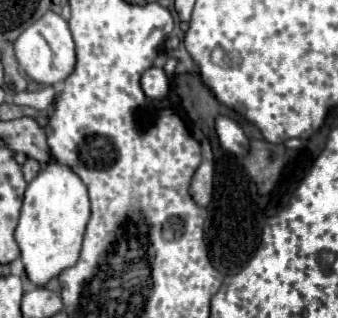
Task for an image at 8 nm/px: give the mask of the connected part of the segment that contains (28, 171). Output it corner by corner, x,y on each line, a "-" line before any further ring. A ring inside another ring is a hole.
27,158
27,162
21,166
21,172
23,172
25,182
31,182
37,176
39,170
41,170
41,164
35,158

